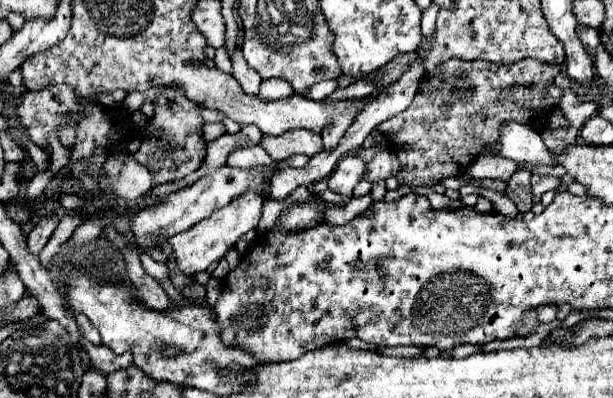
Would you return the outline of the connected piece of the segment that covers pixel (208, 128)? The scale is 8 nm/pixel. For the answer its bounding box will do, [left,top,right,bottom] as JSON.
[202,122,226,142]

